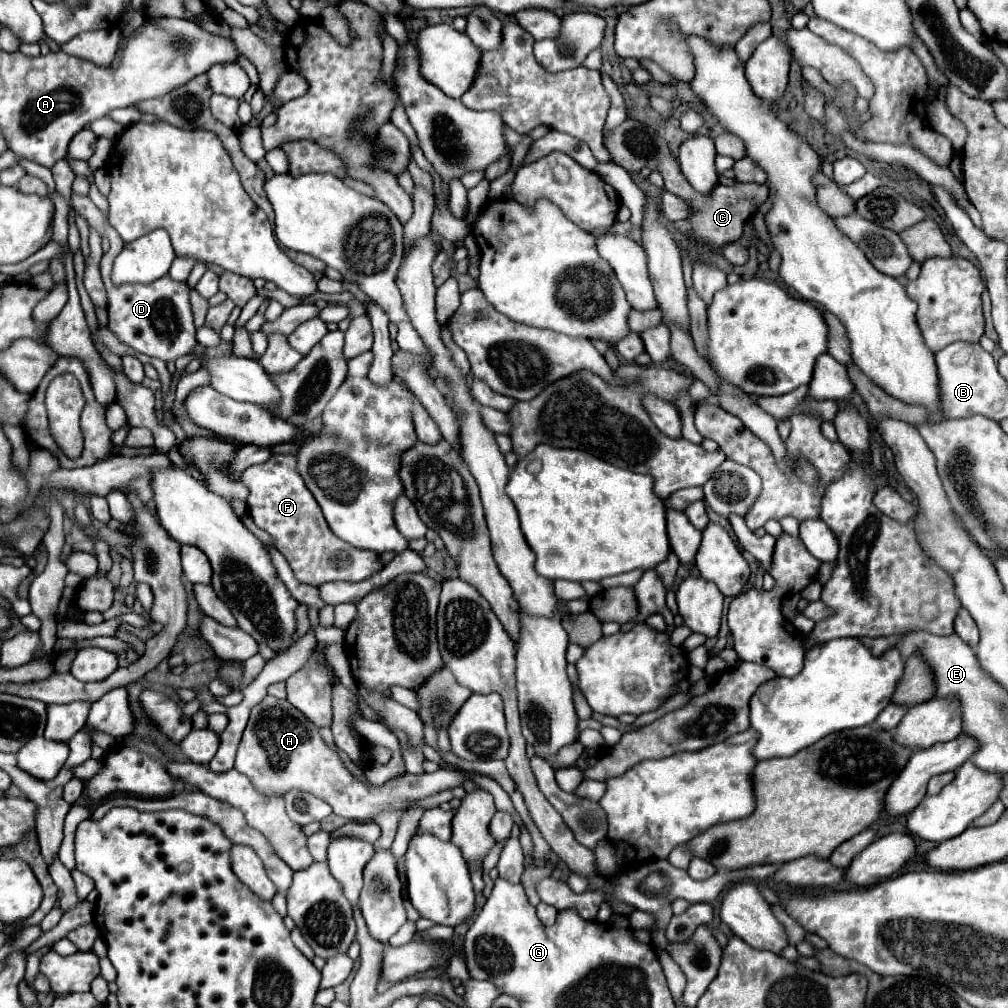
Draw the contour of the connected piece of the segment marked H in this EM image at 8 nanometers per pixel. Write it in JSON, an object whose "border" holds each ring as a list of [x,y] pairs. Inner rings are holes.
{"border":[[[266,695],[258,705],[252,707],[234,767],[240,773],[248,775],[254,787],[258,787],[258,791],[264,791],[266,795],[272,793],[284,795],[292,787],[300,791],[312,791],[312,795],[330,803],[334,813],[348,821],[368,821],[368,819],[374,821],[374,817],[384,811],[406,811],[410,803],[436,795],[444,789],[462,787],[474,775],[480,775],[480,773],[438,769],[434,773],[422,773],[422,775],[404,773],[402,777],[390,779],[382,785],[366,783],[354,777],[344,767],[340,757],[322,741],[318,729],[312,727],[312,723],[308,723],[308,719],[304,719],[304,715],[296,711],[296,707],[272,695]]]}

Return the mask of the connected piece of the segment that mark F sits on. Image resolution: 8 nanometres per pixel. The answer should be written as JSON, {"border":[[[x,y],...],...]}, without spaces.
{"border":[[[272,455],[268,463],[252,465],[242,473],[242,483],[250,489],[248,513],[252,515],[254,523],[272,535],[276,549],[286,557],[296,579],[302,583],[322,585],[334,579],[362,581],[370,577],[382,567],[378,555],[356,549],[328,531],[322,511],[304,485],[296,463],[298,461],[294,455]]]}

